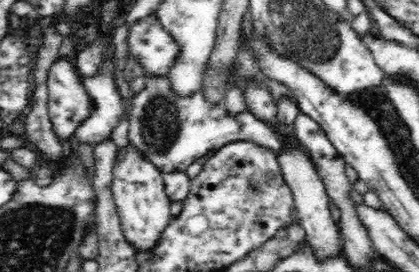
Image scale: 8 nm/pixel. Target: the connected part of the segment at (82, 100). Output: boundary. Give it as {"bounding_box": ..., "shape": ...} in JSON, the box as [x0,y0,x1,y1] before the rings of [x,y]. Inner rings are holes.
{"bounding_box":[46,59,95,140],"shape":[[[58,59],[51,68],[49,68],[46,84],[49,96],[49,117],[51,117],[56,136],[58,140],[69,140],[69,136],[74,137],[75,130],[77,130],[83,122],[89,120],[95,105],[93,105],[93,101],[89,99],[89,95],[87,95],[87,91],[85,91],[85,87],[83,87],[83,82],[73,62]]]}

